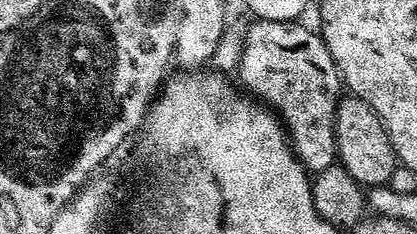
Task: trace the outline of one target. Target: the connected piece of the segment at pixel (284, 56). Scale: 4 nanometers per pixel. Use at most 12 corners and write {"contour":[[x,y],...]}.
{"contour":[[255,23],[242,84],[274,96],[339,96],[344,81],[317,31]]}

